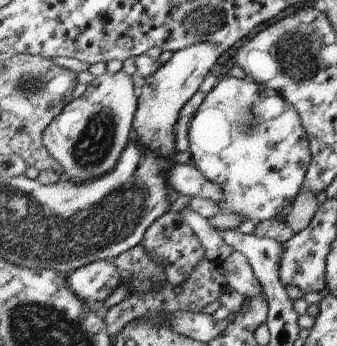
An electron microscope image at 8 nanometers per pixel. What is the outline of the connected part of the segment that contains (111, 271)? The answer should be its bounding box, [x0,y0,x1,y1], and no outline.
[69,260,122,307]

